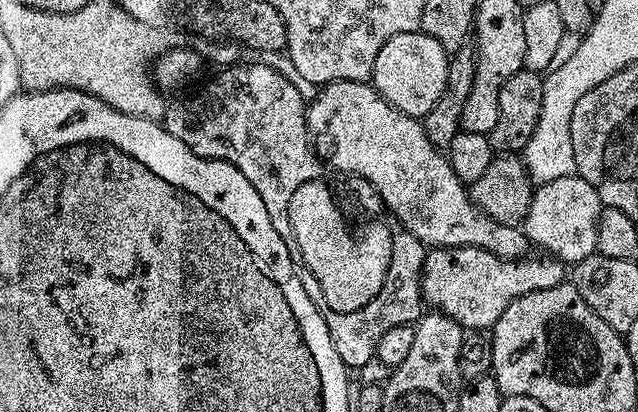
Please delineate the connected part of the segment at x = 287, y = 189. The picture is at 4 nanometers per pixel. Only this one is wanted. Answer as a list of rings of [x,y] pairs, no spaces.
[[[242,63],[239,67],[226,67],[219,75],[212,76],[207,83],[200,84],[195,91],[187,90],[182,93],[187,93],[187,95],[179,94],[174,97],[179,97],[179,99],[171,98],[167,102],[166,113],[160,123],[168,133],[172,133],[172,137],[176,141],[180,141],[184,147],[190,150],[191,155],[199,155],[208,161],[228,163],[233,170],[244,173],[248,186],[251,187],[254,194],[260,197],[262,208],[268,209],[270,227],[276,229],[278,242],[286,247],[286,257],[292,261],[294,275],[300,277],[302,291],[308,293],[310,304],[316,305],[318,313],[324,317],[326,333],[332,341],[334,353],[340,357],[343,368],[361,369],[364,365],[368,365],[368,361],[376,358],[376,345],[380,345],[380,337],[384,337],[384,333],[388,333],[388,329],[396,329],[396,325],[405,323],[413,324],[423,314],[422,266],[426,260],[428,248],[420,241],[420,237],[401,229],[395,230],[391,264],[388,265],[383,287],[376,293],[376,297],[354,312],[337,312],[329,307],[327,298],[324,297],[320,285],[317,284],[316,277],[304,263],[299,242],[296,241],[292,225],[289,224],[288,203],[292,198],[292,193],[296,192],[300,185],[313,180],[319,174],[317,171],[320,156],[314,149],[310,130],[306,127],[308,103],[305,98],[302,100],[301,89],[303,90],[303,88],[289,74],[287,75],[281,75],[276,68],[269,67],[266,63]]]

